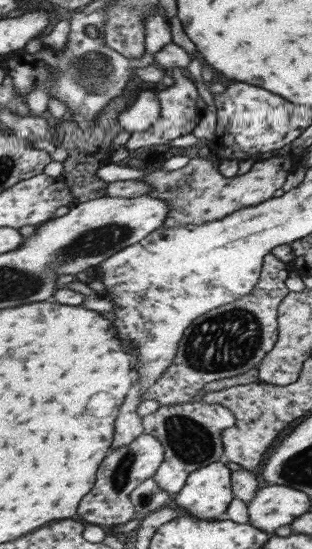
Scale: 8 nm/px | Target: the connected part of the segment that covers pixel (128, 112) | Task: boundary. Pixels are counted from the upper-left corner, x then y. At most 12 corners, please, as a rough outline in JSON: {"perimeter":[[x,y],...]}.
{"perimeter":[[140,90],[117,115],[128,133],[148,129],[160,111],[157,94]]}

